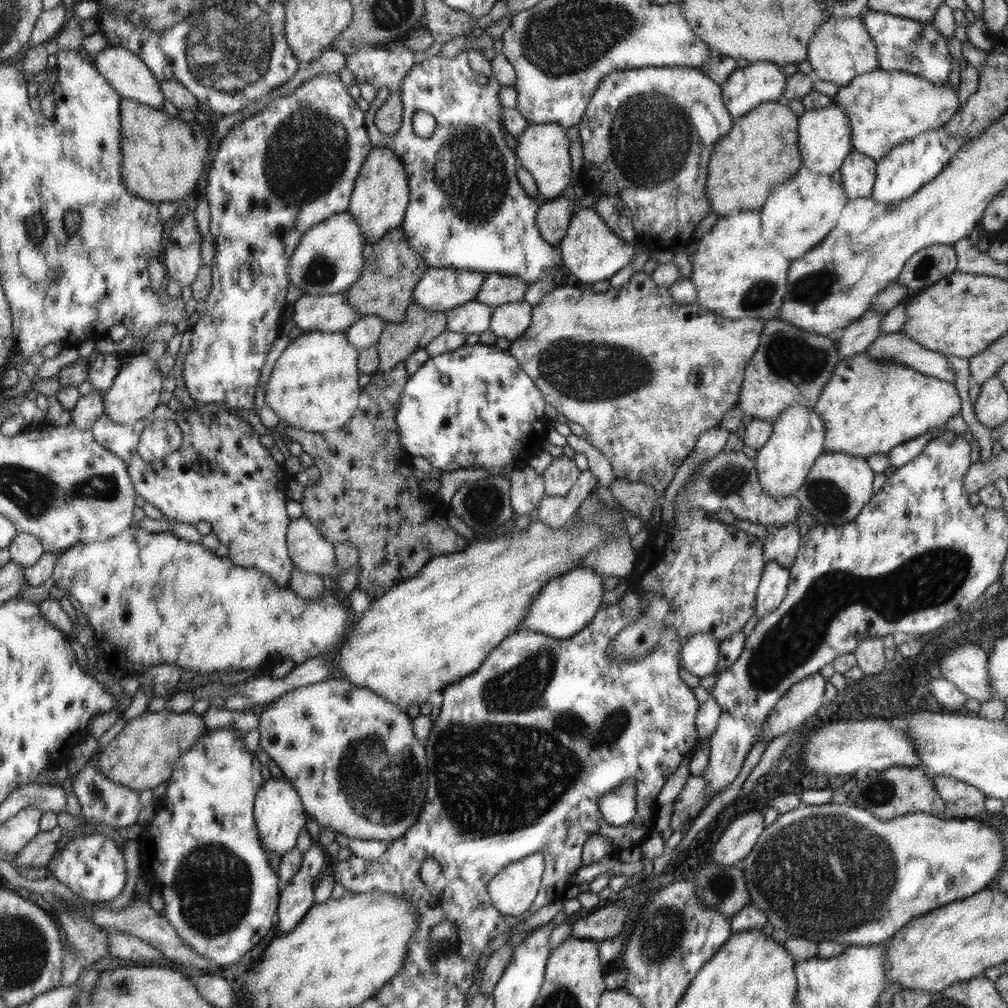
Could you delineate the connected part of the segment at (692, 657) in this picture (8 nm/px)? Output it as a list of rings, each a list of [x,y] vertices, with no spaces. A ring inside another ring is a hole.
[[[711,630],[696,632],[682,644],[682,665],[697,677],[716,676],[722,657],[720,640]]]

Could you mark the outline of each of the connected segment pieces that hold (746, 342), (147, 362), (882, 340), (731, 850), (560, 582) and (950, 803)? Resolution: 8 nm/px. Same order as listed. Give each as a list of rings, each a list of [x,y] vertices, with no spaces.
[[[644,271],[635,272],[630,281],[624,286],[610,287],[606,292],[594,290],[580,290],[578,286],[557,286],[551,293],[542,297],[542,300],[533,307],[533,320],[525,337],[512,341],[509,350],[511,354],[524,362],[524,370],[531,375],[537,386],[546,396],[548,404],[556,408],[560,415],[565,416],[570,422],[580,424],[587,432],[588,442],[610,461],[613,472],[617,478],[626,478],[630,482],[644,482],[655,488],[660,496],[674,479],[675,472],[689,454],[695,449],[698,437],[710,428],[718,427],[722,416],[734,408],[741,392],[742,370],[754,360],[754,354],[762,345],[762,333],[767,320],[760,318],[731,319],[724,315],[716,314],[707,307],[700,306],[697,302],[680,304],[675,301],[668,287],[656,284],[655,280]]]
[[[138,349],[134,351],[130,362],[118,371],[113,385],[103,392],[104,413],[107,418],[122,426],[136,425],[138,420],[146,419],[146,416],[150,416],[150,412],[160,404],[158,402],[160,392],[162,392],[162,375],[157,362],[144,356],[144,349]]]
[[[902,332],[878,336],[867,350],[882,362],[892,360],[926,376],[954,383],[955,373],[945,355],[925,350]]]
[[[748,812],[734,820],[717,841],[714,861],[724,866],[732,866],[741,861],[755,848],[758,837],[765,830],[762,812]]]
[[[580,566],[559,577],[554,577],[539,593],[535,594],[535,597],[531,598],[530,605],[527,606],[526,618],[518,630],[524,628],[539,631],[552,638],[574,637],[594,620],[599,608],[605,606],[602,595],[606,590],[602,588],[602,579],[603,575],[598,571]]]
[[[934,776],[932,779],[936,792],[946,802],[946,810],[954,819],[970,819],[984,810],[987,796],[975,786],[951,776]]]

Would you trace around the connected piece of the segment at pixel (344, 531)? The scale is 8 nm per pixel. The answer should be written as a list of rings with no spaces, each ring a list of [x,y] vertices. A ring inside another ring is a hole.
[[[378,394],[366,398],[366,404],[360,402],[358,412],[343,426],[350,434],[318,433],[286,426],[284,437],[286,441],[299,442],[320,470],[318,481],[306,486],[300,497],[303,516],[318,527],[328,542],[354,544],[358,549],[357,566],[362,570],[357,588],[375,599],[400,581],[415,577],[431,558],[462,552],[470,541],[450,526],[440,526],[440,530],[430,526],[424,528],[424,538],[422,534],[418,536],[418,524],[434,518],[434,510],[428,508],[414,478],[410,464],[413,456],[403,448],[395,421],[396,410],[382,408],[392,402],[382,402]],[[376,524],[404,524],[404,528]],[[400,538],[404,542],[384,542]]]

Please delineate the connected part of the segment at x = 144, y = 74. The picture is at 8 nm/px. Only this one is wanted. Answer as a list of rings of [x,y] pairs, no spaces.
[[[109,45],[90,57],[90,59],[98,67],[99,73],[118,91],[122,100],[132,100],[163,110],[166,97],[163,94],[160,80],[155,77],[154,71],[147,66],[147,63],[139,55],[122,47]]]

